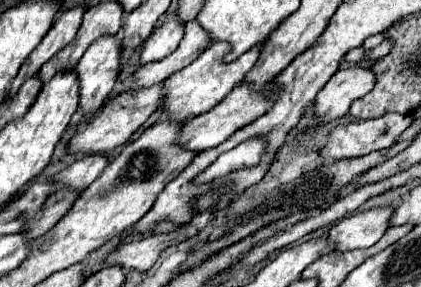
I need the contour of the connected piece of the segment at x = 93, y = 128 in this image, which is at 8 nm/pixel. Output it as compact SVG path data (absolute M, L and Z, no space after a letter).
M162 83L146 87L146 89L128 89L124 93L120 93L118 97L110 99L102 111L86 125L86 129L78 131L72 141L70 141L70 153L108 153L114 147L124 145L134 131L138 131L140 125L146 123L146 119L158 109L158 105L162 103Z

